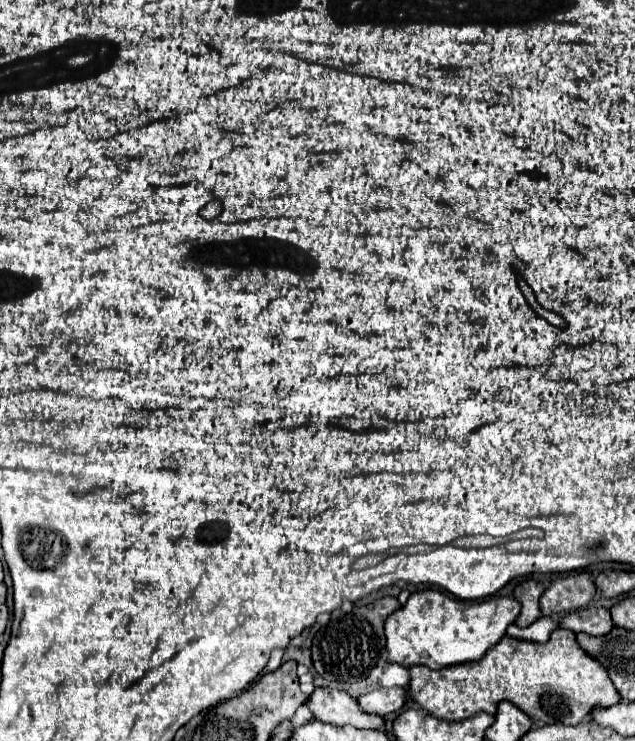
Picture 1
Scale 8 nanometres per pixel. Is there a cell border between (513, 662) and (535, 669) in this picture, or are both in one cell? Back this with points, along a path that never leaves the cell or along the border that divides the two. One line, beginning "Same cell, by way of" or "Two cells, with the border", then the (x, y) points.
Same cell, by way of (524, 665)

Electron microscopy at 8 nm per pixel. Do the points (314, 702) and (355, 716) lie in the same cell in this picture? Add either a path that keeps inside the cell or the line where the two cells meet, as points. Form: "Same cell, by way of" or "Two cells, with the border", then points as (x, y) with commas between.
Same cell, by way of (334, 705)

